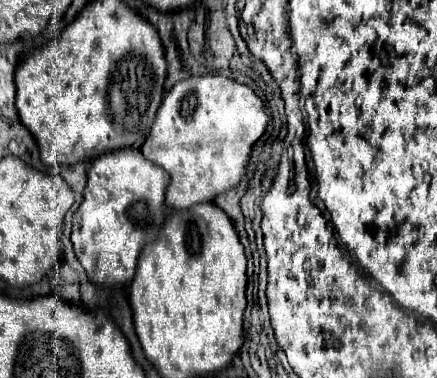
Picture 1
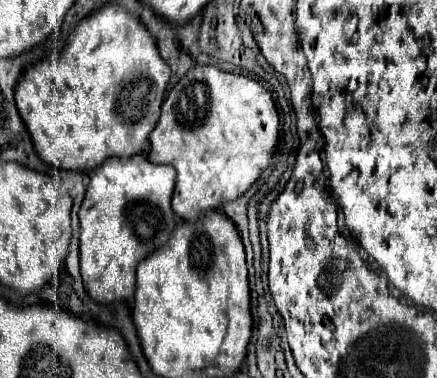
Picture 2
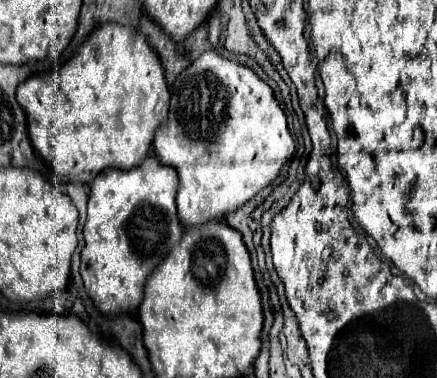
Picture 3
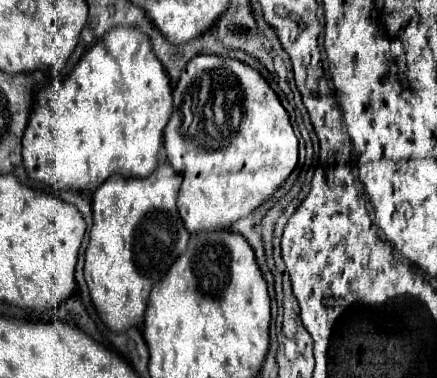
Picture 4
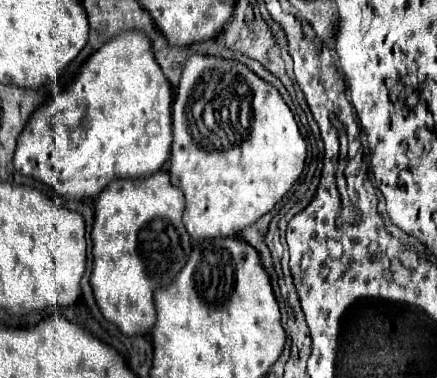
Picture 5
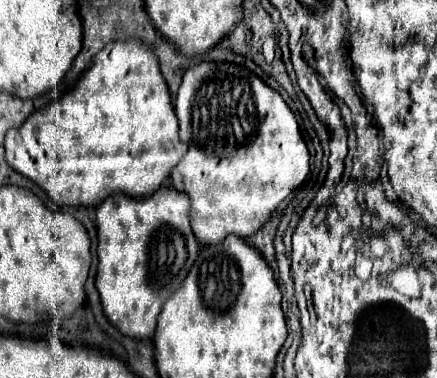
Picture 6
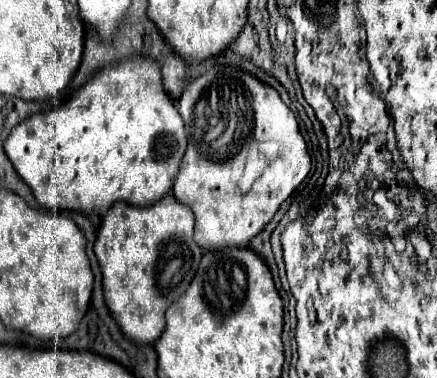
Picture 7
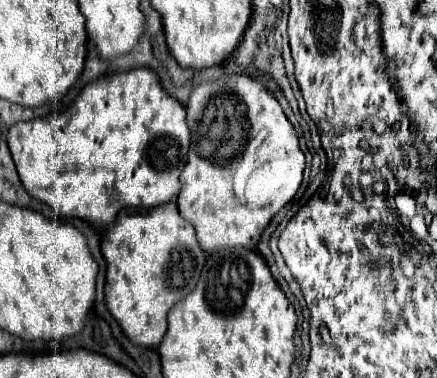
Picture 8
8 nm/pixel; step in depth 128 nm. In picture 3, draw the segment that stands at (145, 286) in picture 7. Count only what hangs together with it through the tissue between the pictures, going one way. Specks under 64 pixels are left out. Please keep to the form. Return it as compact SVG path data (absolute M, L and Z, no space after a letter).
M144 158L130 170L106 168L92 180L88 218L82 230L86 246L80 252L80 276L86 294L102 314L136 310L144 280L168 254L168 248L178 244L182 226L176 216L176 192L176 170L162 166L156 158Z

